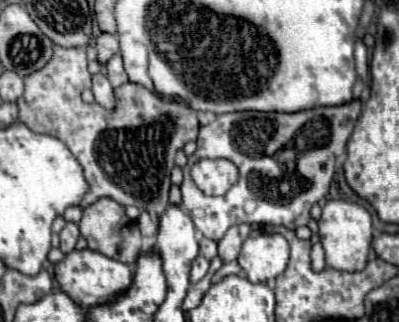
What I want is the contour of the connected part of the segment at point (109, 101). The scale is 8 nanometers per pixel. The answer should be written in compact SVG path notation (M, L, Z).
M102 73L92 75L92 93L94 93L98 105L102 105L106 109L114 109L114 89Z

